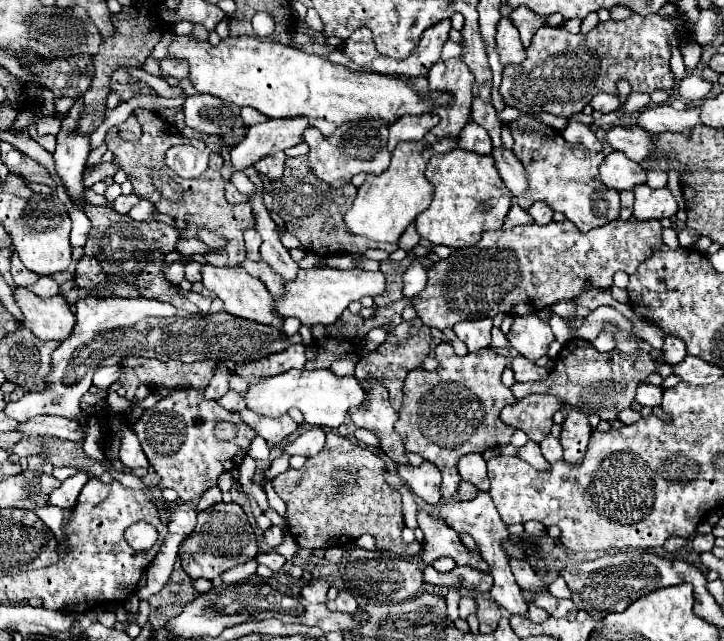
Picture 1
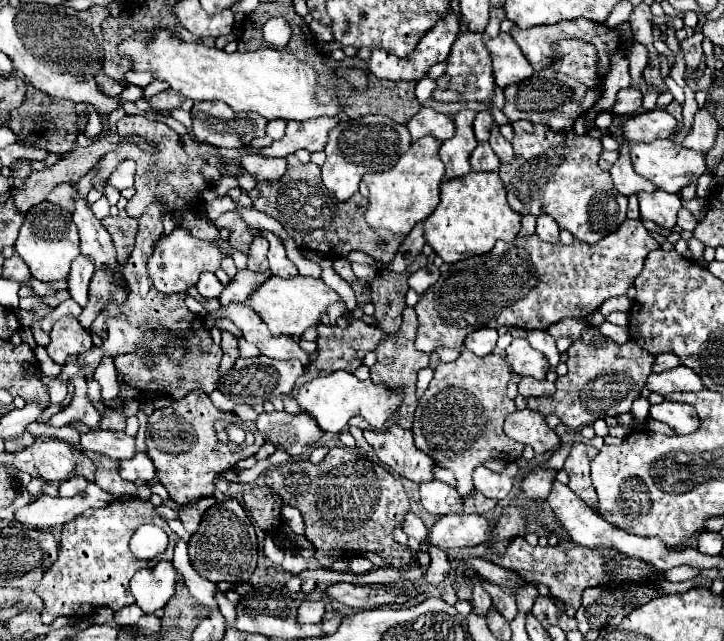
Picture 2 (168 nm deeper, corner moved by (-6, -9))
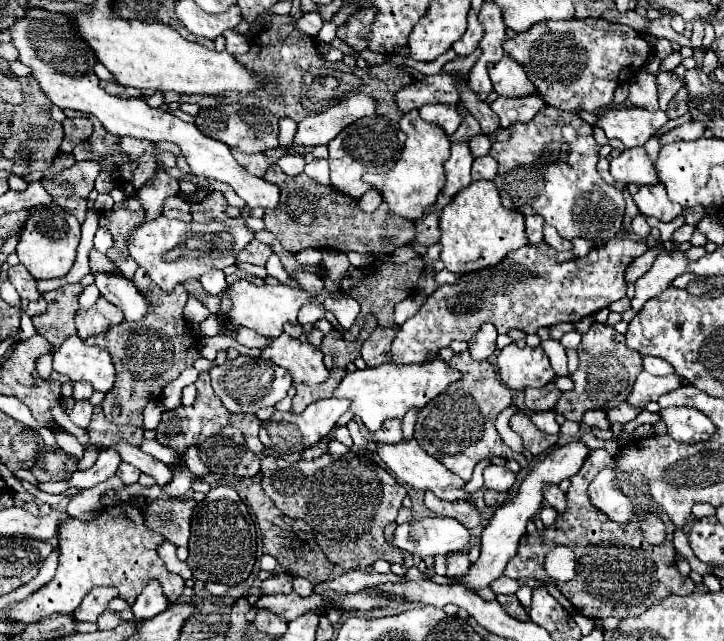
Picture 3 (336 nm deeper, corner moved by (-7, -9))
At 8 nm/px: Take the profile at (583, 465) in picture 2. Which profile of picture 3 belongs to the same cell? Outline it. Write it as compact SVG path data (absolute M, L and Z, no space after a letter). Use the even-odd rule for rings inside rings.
M592 450L584 460L584 466L578 470L578 474L570 478L570 488L566 492L568 510L558 516L552 528L546 528L544 536L540 536L538 532L522 536L516 556L508 562L504 570L504 574L510 578L534 578L542 582L554 582L582 616L594 620L606 616L616 616L616 618L638 616L646 608L658 604L670 594L686 596L696 588L690 578L682 576L676 570L672 558L674 528L670 522L664 522L666 540L654 546L648 540L644 540L642 532L638 532L638 520L632 520L628 524L618 524L590 502L588 496L590 482L602 468L610 466L612 462L614 458L606 450ZM548 542L554 542L554 546L570 546L570 550L576 554L578 572L570 582L558 582L550 578L548 572L544 570Z

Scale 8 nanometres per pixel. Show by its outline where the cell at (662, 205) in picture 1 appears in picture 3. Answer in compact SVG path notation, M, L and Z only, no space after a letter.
M658 182L654 186L644 186L634 194L634 202L640 208L640 212L644 216L652 216L658 218L660 222L672 222L680 212L682 206L674 204L668 196L666 196L666 188Z

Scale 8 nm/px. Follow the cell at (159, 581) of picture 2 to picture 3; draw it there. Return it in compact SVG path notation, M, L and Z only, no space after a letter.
M150 580L150 584L146 584L146 588L136 598L132 612L136 620L148 620L158 616L158 612L164 612L166 608L168 608L168 600L162 592L162 584L158 584L158 580Z

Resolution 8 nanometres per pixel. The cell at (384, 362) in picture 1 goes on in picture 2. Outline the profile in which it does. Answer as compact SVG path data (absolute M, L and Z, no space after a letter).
M405 308L403 310L403 324L399 328L397 334L385 338L377 348L375 348L375 354L377 354L377 362L371 366L371 380L373 382L385 382L385 384L391 384L391 388L399 388L399 390L405 390L405 402L399 406L399 410L393 414L391 422L389 424L397 424L401 428L411 428L411 422L413 422L413 412L417 408L417 398L415 398L415 380L417 380L417 372L425 366L429 366L429 356L425 356L423 352L417 352L413 348L413 336L415 336L415 330L417 330L417 316L415 316L415 310L413 308Z

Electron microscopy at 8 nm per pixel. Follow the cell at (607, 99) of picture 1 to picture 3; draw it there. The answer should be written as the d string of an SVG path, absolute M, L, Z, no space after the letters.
M644 68L636 74L636 82L630 84L628 100L636 108L658 110L658 90L656 90L656 76L648 74Z

